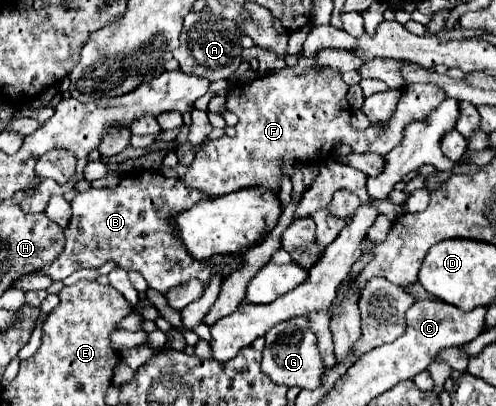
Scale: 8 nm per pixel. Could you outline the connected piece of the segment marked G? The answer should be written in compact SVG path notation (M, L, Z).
M297 315L283 323L277 323L265 333L265 341L267 341L267 347L263 351L263 363L261 363L261 371L265 375L269 375L275 383L287 385L287 387L293 387L293 385L299 385L301 389L319 387L319 379L325 367L319 359L317 337L309 329L309 315Z

